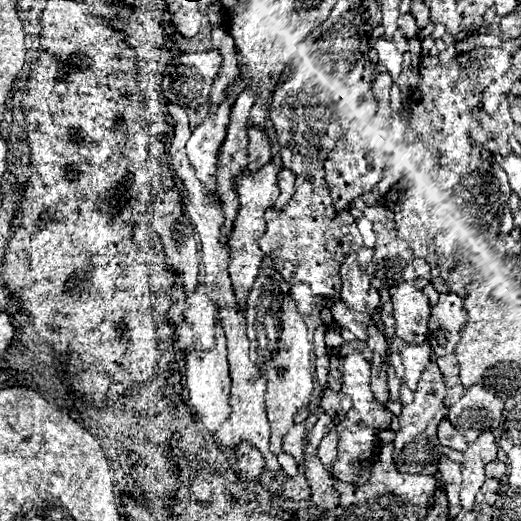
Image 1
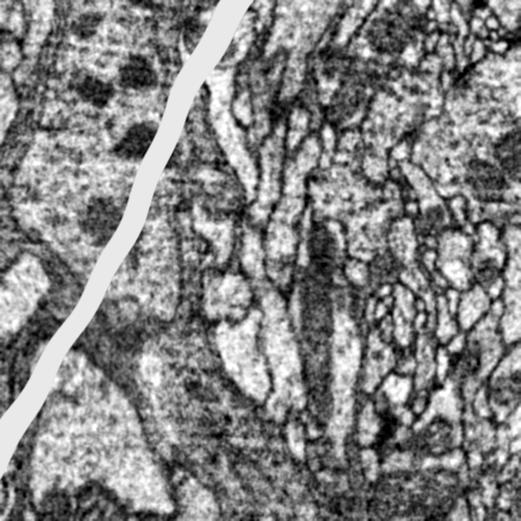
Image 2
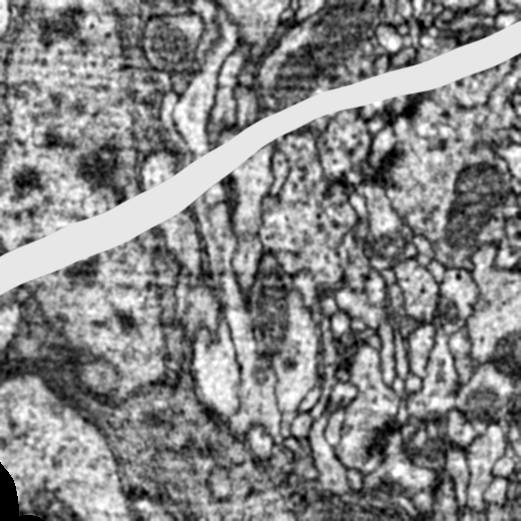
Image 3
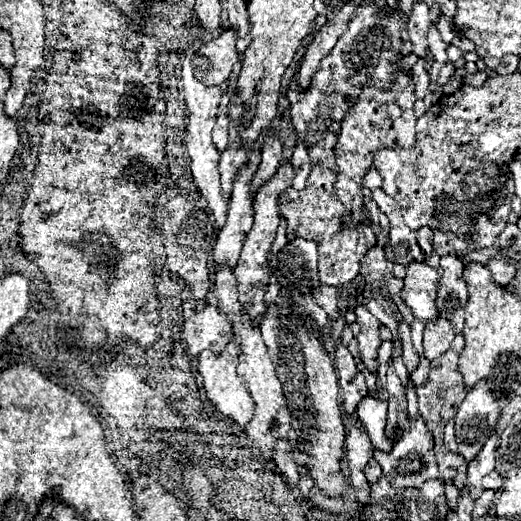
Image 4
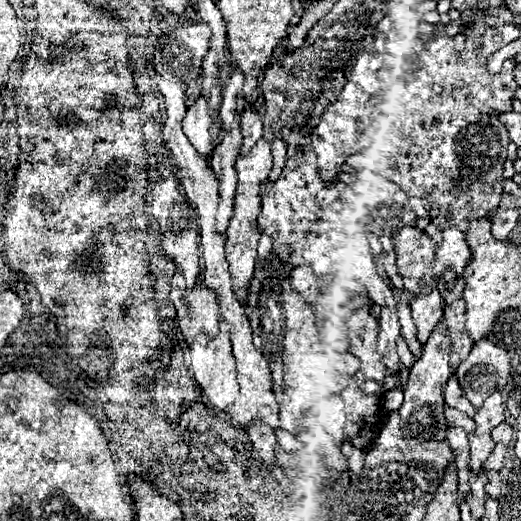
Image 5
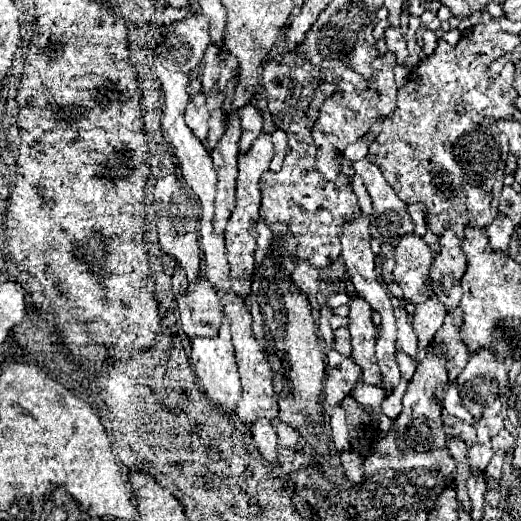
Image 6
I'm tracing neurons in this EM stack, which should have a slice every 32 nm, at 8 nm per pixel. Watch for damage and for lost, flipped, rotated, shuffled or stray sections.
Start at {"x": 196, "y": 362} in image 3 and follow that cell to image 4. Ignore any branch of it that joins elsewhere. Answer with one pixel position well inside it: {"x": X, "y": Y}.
{"x": 225, "y": 389}

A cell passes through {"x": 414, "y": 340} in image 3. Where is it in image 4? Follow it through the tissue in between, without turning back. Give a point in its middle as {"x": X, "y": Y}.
{"x": 439, "y": 335}

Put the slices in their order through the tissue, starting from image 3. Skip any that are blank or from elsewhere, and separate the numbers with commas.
3, 1, 5, 6, 2, 4

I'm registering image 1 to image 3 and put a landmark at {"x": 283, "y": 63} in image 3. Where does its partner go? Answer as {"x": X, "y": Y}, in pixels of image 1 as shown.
{"x": 297, "y": 94}

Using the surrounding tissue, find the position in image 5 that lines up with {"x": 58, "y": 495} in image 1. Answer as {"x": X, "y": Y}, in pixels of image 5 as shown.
{"x": 57, "y": 482}

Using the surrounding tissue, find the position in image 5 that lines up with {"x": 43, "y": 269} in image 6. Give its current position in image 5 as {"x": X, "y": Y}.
{"x": 42, "y": 277}

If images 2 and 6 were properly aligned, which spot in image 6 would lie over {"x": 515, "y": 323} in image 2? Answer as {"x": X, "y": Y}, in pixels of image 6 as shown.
{"x": 474, "y": 332}

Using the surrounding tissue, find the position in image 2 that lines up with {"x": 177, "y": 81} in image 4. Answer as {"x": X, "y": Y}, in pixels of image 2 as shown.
{"x": 174, "y": 51}

